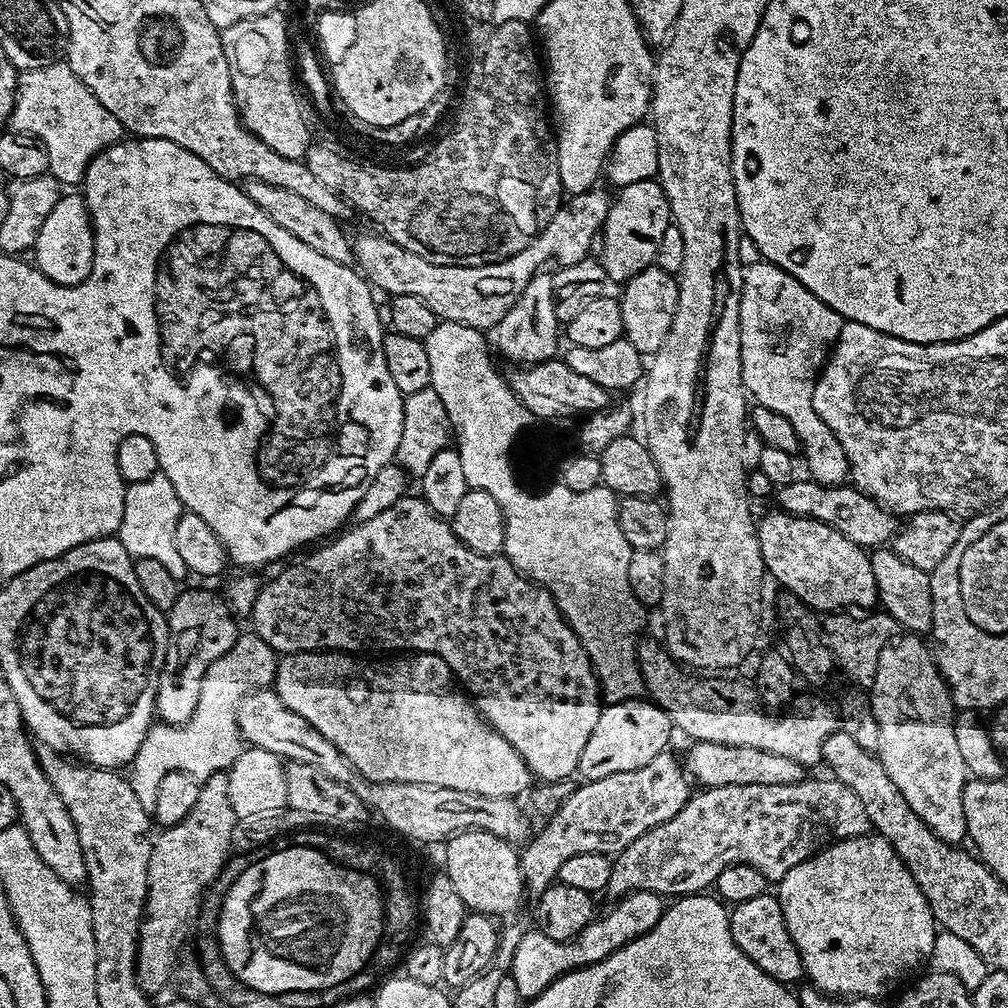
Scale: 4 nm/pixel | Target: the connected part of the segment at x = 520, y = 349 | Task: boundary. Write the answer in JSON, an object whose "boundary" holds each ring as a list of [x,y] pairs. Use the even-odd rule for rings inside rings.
{"boundary":[[[541,270],[533,276],[526,290],[522,290],[518,302],[510,306],[506,318],[502,318],[502,322],[491,329],[490,336],[494,341],[495,351],[500,351],[506,359],[513,360],[511,363],[516,366],[544,364],[557,355],[556,347],[560,340],[562,344],[562,325],[554,314],[552,277],[547,271]]]}

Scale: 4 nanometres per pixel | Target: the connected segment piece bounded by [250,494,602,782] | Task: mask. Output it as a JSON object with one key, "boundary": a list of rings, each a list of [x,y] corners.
{"boundary":[[[416,494],[404,496],[398,502],[394,502],[394,506],[390,506],[390,510],[382,510],[382,514],[378,514],[378,518],[370,518],[355,526],[357,528],[350,529],[351,527],[349,527],[347,530],[341,531],[331,542],[321,543],[319,547],[312,550],[317,550],[317,552],[312,552],[305,560],[300,560],[297,564],[282,569],[269,584],[267,581],[261,587],[250,617],[250,623],[256,627],[253,628],[255,635],[261,636],[278,654],[294,652],[360,654],[363,653],[360,651],[363,650],[364,644],[376,652],[388,652],[384,654],[403,652],[434,654],[438,658],[442,658],[442,662],[446,662],[446,666],[450,666],[453,677],[475,704],[476,711],[483,716],[484,721],[495,732],[502,734],[502,738],[506,738],[506,742],[510,742],[510,746],[514,746],[514,750],[518,750],[518,754],[524,759],[526,766],[532,771],[533,777],[537,781],[569,779],[576,772],[578,758],[582,758],[582,750],[586,747],[586,742],[590,739],[594,725],[597,724],[600,717],[602,693],[600,681],[596,679],[596,672],[592,668],[592,663],[588,661],[588,655],[584,653],[584,647],[580,644],[578,634],[574,634],[574,630],[564,619],[564,615],[560,613],[560,607],[548,589],[529,580],[524,573],[518,571],[509,562],[507,556],[503,554],[483,556],[467,548],[454,534],[451,523],[447,519],[436,516],[434,510],[430,510],[428,503]]]}

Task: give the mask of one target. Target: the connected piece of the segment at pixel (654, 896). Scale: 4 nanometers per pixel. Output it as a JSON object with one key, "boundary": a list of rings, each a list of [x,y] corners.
{"boundary":[[[632,892],[629,896],[619,897],[613,904],[616,905],[601,920],[599,917],[587,924],[571,946],[566,946],[565,941],[550,938],[539,930],[525,931],[522,942],[518,942],[518,950],[514,950],[514,962],[510,969],[511,976],[518,984],[521,1001],[534,999],[559,976],[602,962],[634,938],[654,930],[658,918],[662,918],[666,900],[656,892]]]}

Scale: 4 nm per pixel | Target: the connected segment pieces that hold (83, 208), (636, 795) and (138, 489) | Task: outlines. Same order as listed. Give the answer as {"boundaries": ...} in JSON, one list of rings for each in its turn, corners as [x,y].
{"boundaries":[[[[61,195],[58,206],[50,210],[46,222],[42,222],[42,230],[38,230],[34,249],[35,267],[46,278],[55,284],[81,284],[90,274],[94,262],[94,246],[96,236],[92,232],[92,222],[88,214],[88,203],[83,195]]],[[[668,750],[658,754],[654,762],[638,766],[638,770],[606,774],[606,778],[586,780],[573,787],[570,798],[558,806],[554,815],[547,817],[545,824],[548,825],[541,830],[540,836],[533,835],[519,849],[527,895],[539,898],[559,877],[562,862],[566,862],[566,858],[574,858],[574,854],[600,852],[611,857],[621,852],[634,842],[634,838],[642,838],[646,830],[654,830],[654,826],[674,818],[674,814],[678,814],[693,795],[694,788],[683,763],[677,757],[675,760]]],[[[158,471],[146,482],[134,482],[127,485],[124,490],[125,509],[122,512],[122,522],[118,529],[118,538],[122,546],[126,546],[133,558],[154,558],[162,562],[170,574],[180,582],[184,576],[189,575],[188,567],[178,555],[178,549],[174,546],[174,526],[178,526],[178,518],[182,511],[182,505],[170,478],[166,478],[163,472]]]]}

